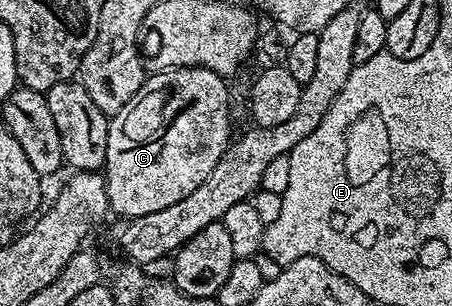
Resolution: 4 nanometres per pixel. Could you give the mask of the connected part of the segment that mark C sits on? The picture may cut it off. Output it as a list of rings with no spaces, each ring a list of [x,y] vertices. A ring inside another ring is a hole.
[[[175,67],[173,71],[160,71],[151,74],[143,83],[142,88],[132,97],[132,101],[124,109],[117,111],[110,119],[108,129],[108,157],[104,168],[104,178],[106,180],[106,192],[108,193],[108,207],[122,219],[132,217],[144,217],[144,213],[157,213],[160,209],[168,209],[168,205],[176,205],[176,201],[184,201],[188,193],[204,185],[216,169],[220,157],[224,157],[226,148],[232,142],[230,135],[230,91],[226,88],[227,80],[223,76],[217,75],[214,71],[209,71],[203,67]]]

